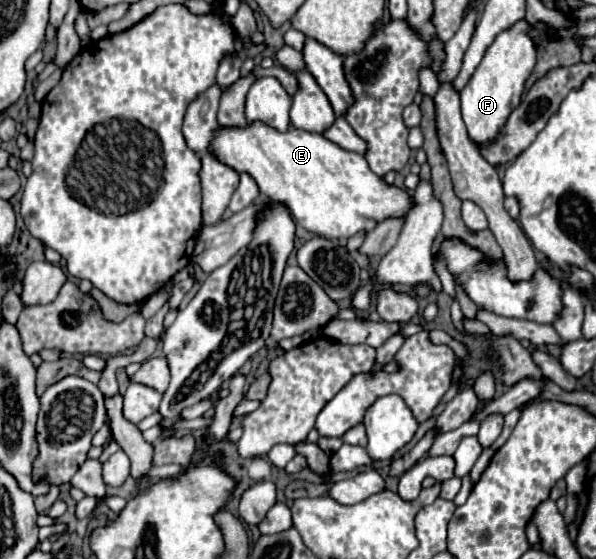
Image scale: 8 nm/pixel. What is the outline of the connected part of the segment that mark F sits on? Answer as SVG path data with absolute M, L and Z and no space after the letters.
M523 18L523 20L515 22L511 28L497 34L493 44L485 50L483 60L471 74L469 82L461 90L463 122L467 126L471 140L477 144L493 142L493 138L499 134L501 126L505 124L505 118L509 118L509 114L521 100L525 82L531 76L535 62L537 62L535 42L529 36L529 32L531 32L531 26Z

